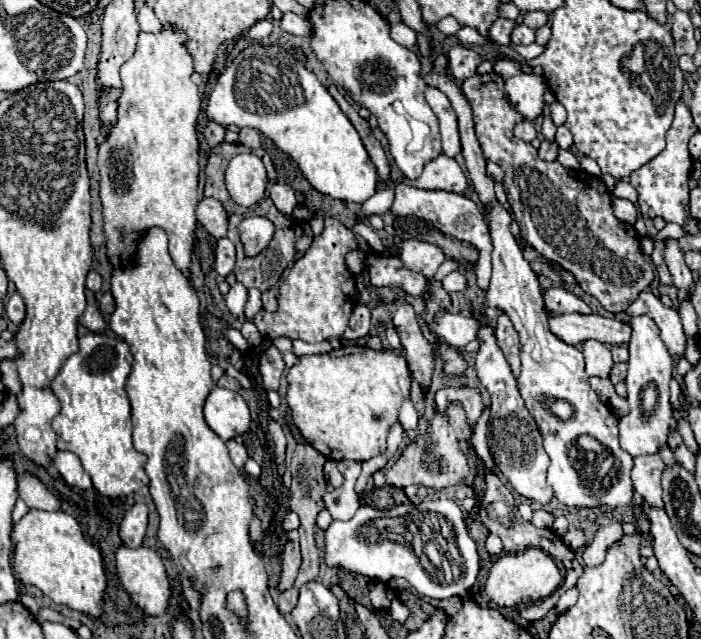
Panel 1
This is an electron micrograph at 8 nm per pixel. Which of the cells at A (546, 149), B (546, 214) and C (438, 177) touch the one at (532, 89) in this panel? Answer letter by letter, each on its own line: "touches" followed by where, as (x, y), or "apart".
A: apart
B: touches (511, 103)
C: apart

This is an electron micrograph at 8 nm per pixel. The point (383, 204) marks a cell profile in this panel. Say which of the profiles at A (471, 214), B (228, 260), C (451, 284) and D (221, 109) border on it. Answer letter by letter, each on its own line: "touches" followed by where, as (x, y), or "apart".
A: touches (393, 195)
B: apart
C: apart
D: touches (373, 195)

